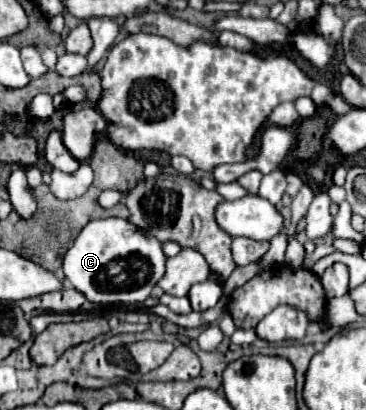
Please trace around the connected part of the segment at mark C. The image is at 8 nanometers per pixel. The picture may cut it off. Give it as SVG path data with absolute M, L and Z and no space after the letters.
M96 219L90 221L80 235L74 239L72 247L64 255L62 271L68 283L92 303L142 303L164 275L166 257L162 245L152 237L142 233L126 219Z

